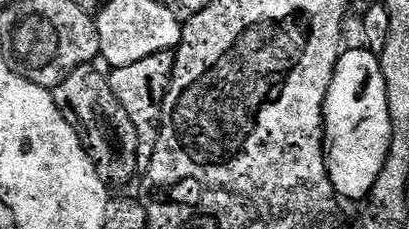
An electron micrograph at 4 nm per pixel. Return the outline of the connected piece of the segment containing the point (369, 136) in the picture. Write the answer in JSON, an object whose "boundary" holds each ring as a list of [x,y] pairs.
{"boundary":[[[362,46],[340,55],[323,106],[323,129],[329,177],[340,200],[366,200],[385,169],[391,145],[387,81],[380,56]]]}

